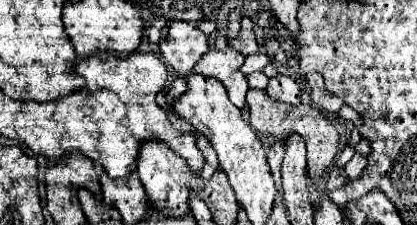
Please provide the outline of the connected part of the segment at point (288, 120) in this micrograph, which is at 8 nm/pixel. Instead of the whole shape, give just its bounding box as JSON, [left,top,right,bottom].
[246,89,338,181]

